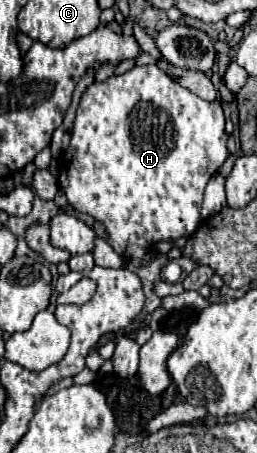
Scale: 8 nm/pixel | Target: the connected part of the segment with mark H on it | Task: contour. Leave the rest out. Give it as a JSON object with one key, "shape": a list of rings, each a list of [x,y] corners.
{"shape":[[[156,65],[134,67],[120,77],[92,83],[86,89],[72,125],[70,147],[60,161],[58,183],[78,213],[86,213],[106,227],[106,241],[126,263],[144,267],[152,263],[150,255],[158,241],[190,237],[200,227],[202,193],[212,173],[228,157],[226,141],[224,113],[218,99],[200,99]]]}

